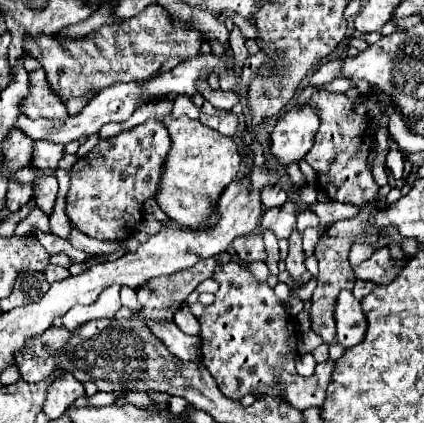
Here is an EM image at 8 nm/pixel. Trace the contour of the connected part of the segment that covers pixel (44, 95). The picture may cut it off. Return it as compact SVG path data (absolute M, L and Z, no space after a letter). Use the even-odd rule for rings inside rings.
M42 68L30 72L30 94L28 98L22 102L22 112L32 118L44 118L44 120L60 120L66 122L68 120L68 112L64 102L50 90L50 84L46 80L46 74Z

